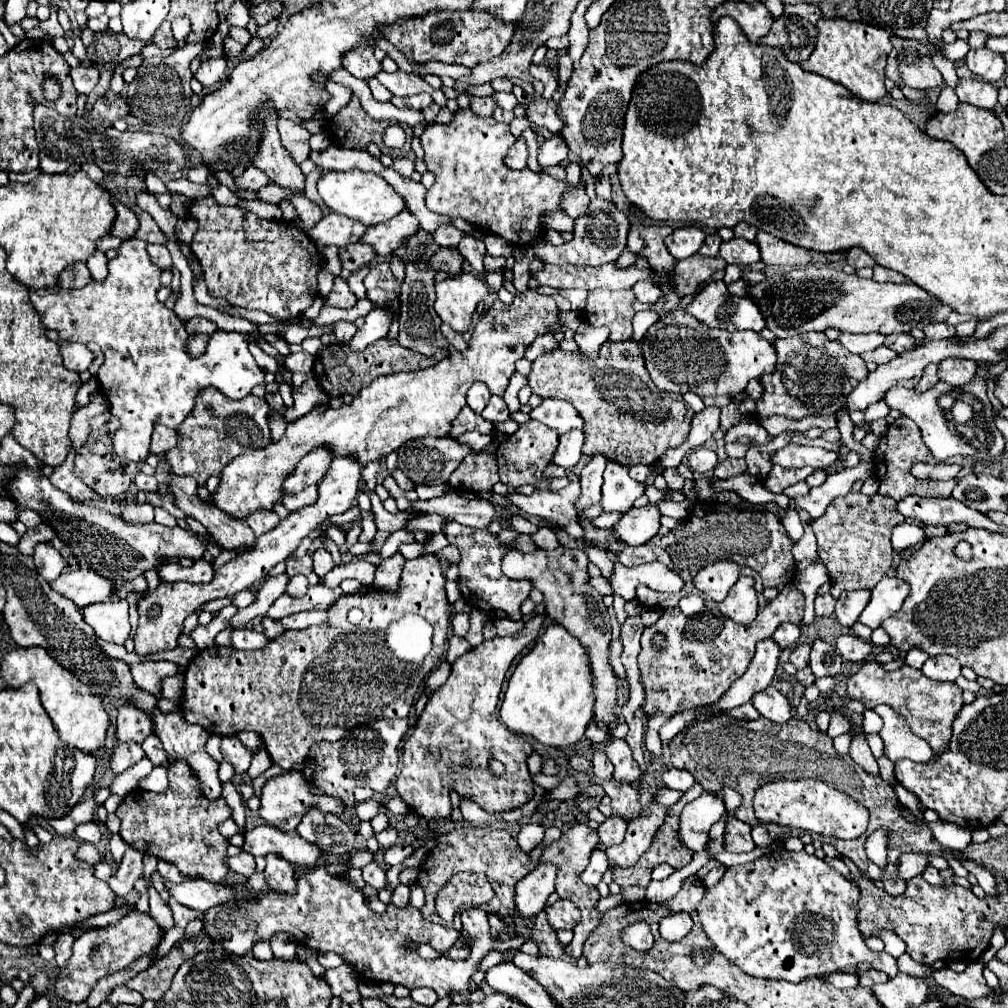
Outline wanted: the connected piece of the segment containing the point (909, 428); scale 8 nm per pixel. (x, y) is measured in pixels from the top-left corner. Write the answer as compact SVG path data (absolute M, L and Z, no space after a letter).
M901 417L893 423L887 425L887 433L881 437L877 449L875 449L875 473L879 475L879 493L893 497L895 501L907 497L907 495L919 495L919 497L951 497L953 487L957 485L957 479L951 481L931 481L931 479L915 479L911 475L911 467L917 461L925 461L925 463L935 463L933 455L929 453L929 449L923 445L921 441L921 431L919 427L909 421L907 417Z

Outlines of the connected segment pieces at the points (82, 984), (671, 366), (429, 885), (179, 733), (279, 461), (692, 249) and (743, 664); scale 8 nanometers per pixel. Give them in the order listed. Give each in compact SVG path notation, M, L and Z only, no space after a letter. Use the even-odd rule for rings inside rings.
M133 909L127 917L123 917L115 925L83 931L81 937L77 937L73 943L73 955L67 961L67 967L61 969L55 979L55 995L71 1003L85 1001L101 977L125 969L137 957L157 947L159 941L161 941L161 931L157 923L151 919L151 915L139 913L137 909Z
M685 309L661 315L661 319L645 331L639 347L643 351L647 373L661 391L691 391L699 397L727 395L733 399L737 393L745 391L749 379L761 379L763 375L773 373L777 361L773 345L759 333L709 329Z
M471 825L443 833L437 837L435 847L429 851L423 865L419 867L417 883L425 891L425 905L421 909L423 917L435 917L435 897L447 879L451 879L461 871L485 873L495 891L495 897L487 903L487 911L501 915L505 921L505 933L501 935L501 941L513 938L517 935L513 917L515 888L527 873L531 873L531 867L535 865L529 861L529 855L517 845L517 841L509 833L489 833L487 829L471 827Z
M155 709L155 735L161 739L163 743L163 749L167 751L167 755L171 759L177 759L177 761L185 761L189 763L191 771L193 771L193 777L199 779L199 787L201 787L201 795L205 799L219 799L221 797L221 781L217 777L217 769L219 769L219 763L205 751L205 743L209 739L209 733L203 729L203 727L197 727L197 725L189 725L185 723L185 719L181 719L181 713L179 711L173 711L169 715L163 715L159 709Z
M533 291L517 295L511 305L495 301L475 325L469 349L459 333L455 333L449 325L441 325L443 337L453 347L449 349L449 355L445 359L421 371L377 377L369 387L361 389L355 395L353 403L339 409L329 407L325 413L313 409L309 415L289 423L281 441L269 443L267 447L257 451L247 451L233 459L223 469L221 483L215 493L211 493L209 503L235 519L245 519L259 509L273 511L273 505L281 499L283 481L289 477L301 457L321 443L327 443L327 447L335 455L353 455L363 465L367 465L369 461L385 457L387 453L399 449L405 441L425 435L447 437L453 419L465 407L467 389L475 381L483 381L491 390L494 389L494 395L503 395L509 377L515 371L515 361L521 359L523 353L532 362L543 353L559 348L559 343L552 334L543 335L549 327L561 327L557 321L557 313L557 305L549 295Z
M687 225L687 227L679 227L675 229L667 239L665 239L665 245L669 249L669 253L675 257L675 259L685 259L685 257L691 257L699 251L701 243L705 239L705 233L695 227L695 225Z
M755 572L754 580L759 606L757 619L751 625L737 625L737 623L729 621L729 617L725 617L721 613L707 613L707 611L701 613L701 615L687 617L687 615L681 613L679 607L673 607L673 609L665 609L663 617L655 625L645 627L643 637L641 637L639 673L641 673L641 683L645 687L645 701L643 701L641 709L649 717L653 717L655 713L663 713L667 717L673 717L673 715L677 715L681 711L703 707L703 705L709 705L709 703L717 701L731 687L731 683L745 673L749 661L753 659L753 651L755 651L757 641L769 639L781 623L795 623L795 625L801 623L801 619L803 619L803 593L793 583L783 587L773 601L767 601L763 597L761 577ZM657 633L661 633L665 637L665 647L663 649L659 649L653 643L653 635L657 635Z

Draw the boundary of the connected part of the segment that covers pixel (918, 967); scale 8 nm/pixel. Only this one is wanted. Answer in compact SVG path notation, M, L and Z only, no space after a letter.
M904 953L903 956L897 958L897 965L900 972L916 977L919 976L927 978L935 970L931 966L917 963L916 961L911 959L911 957L907 955L907 953Z

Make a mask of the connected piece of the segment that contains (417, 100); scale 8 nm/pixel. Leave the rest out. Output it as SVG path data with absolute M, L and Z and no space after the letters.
M421 93L421 95L413 95L413 97L393 97L391 99L395 105L401 105L401 107L413 107L413 109L425 109L433 99L427 95L427 93Z

